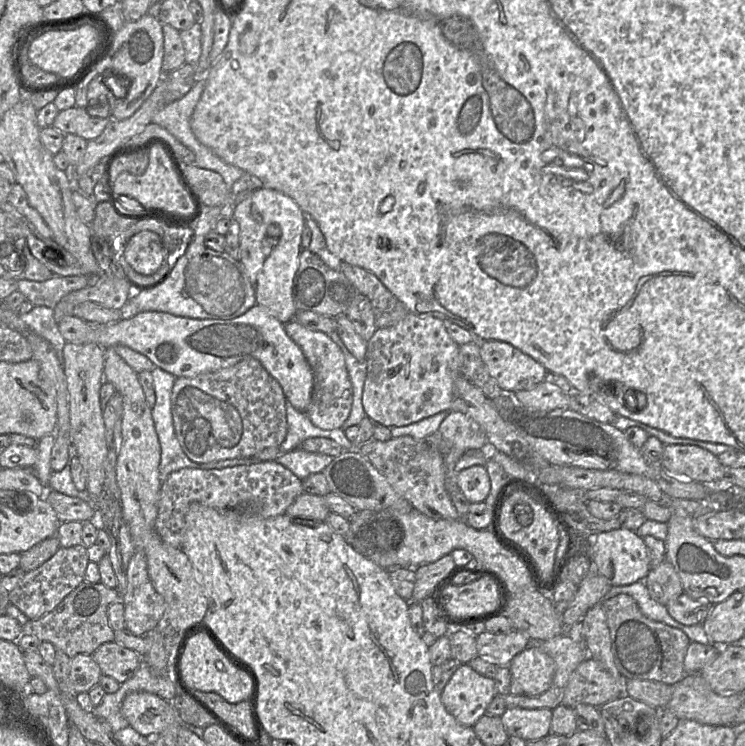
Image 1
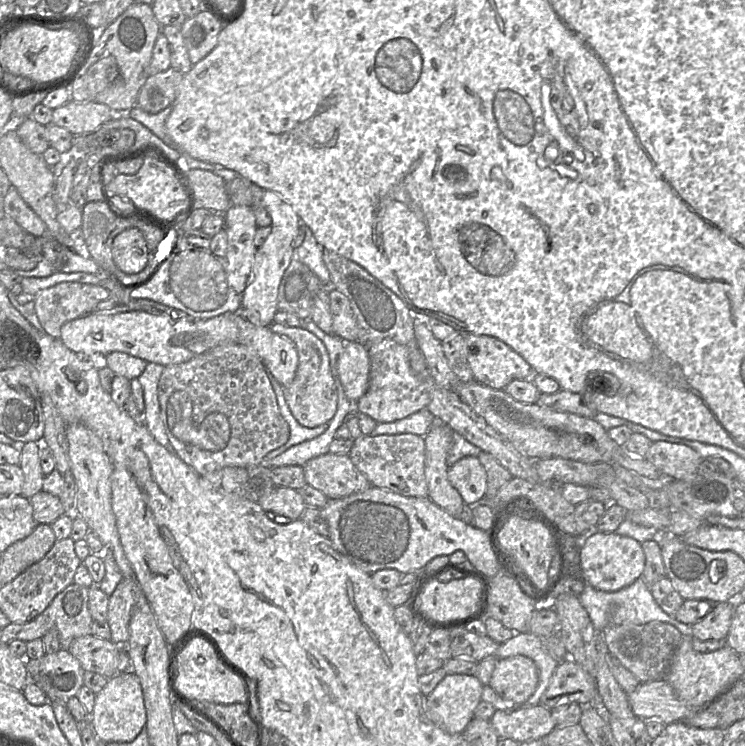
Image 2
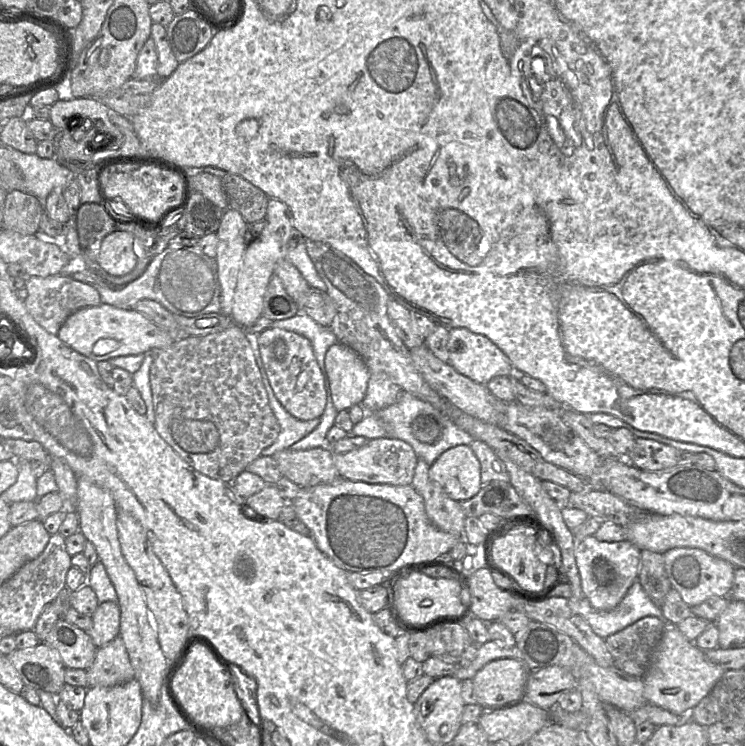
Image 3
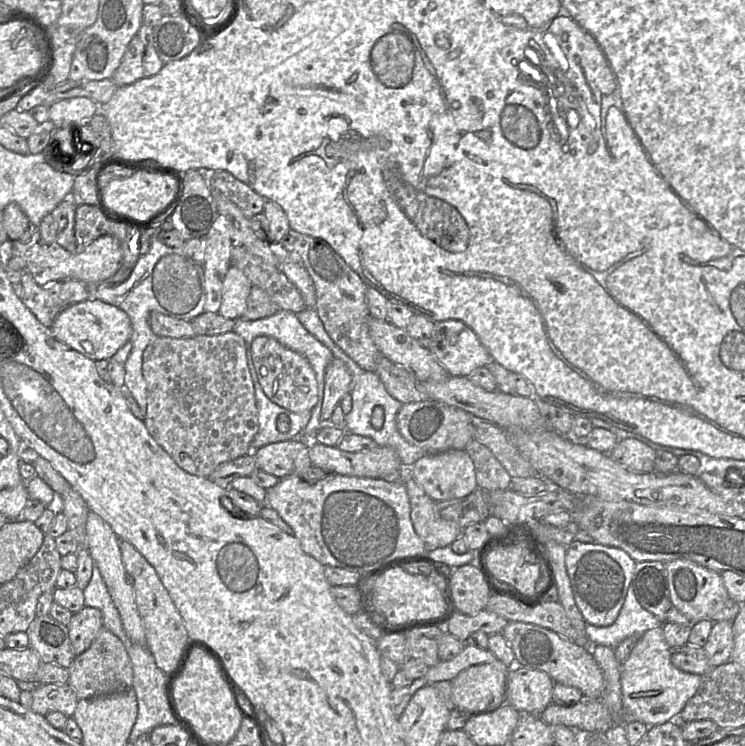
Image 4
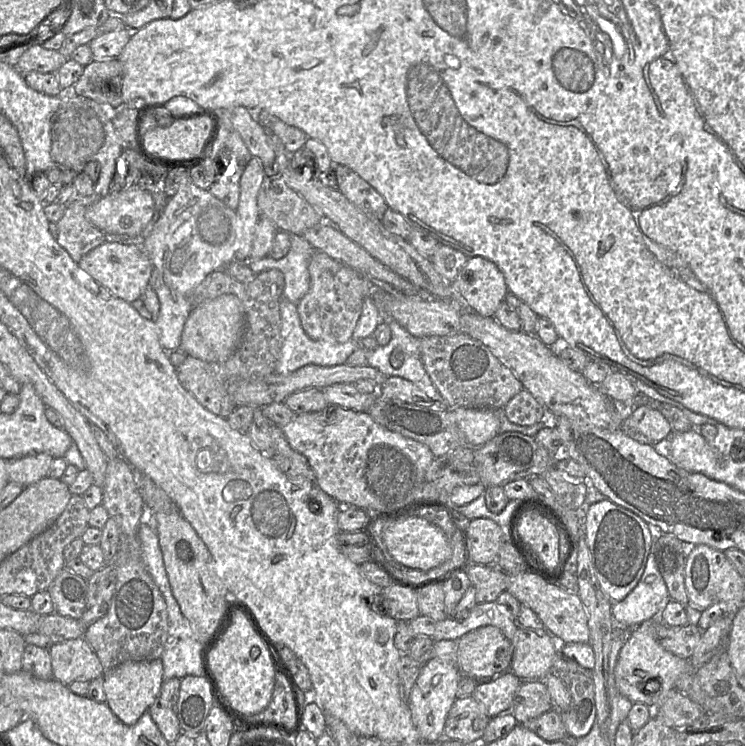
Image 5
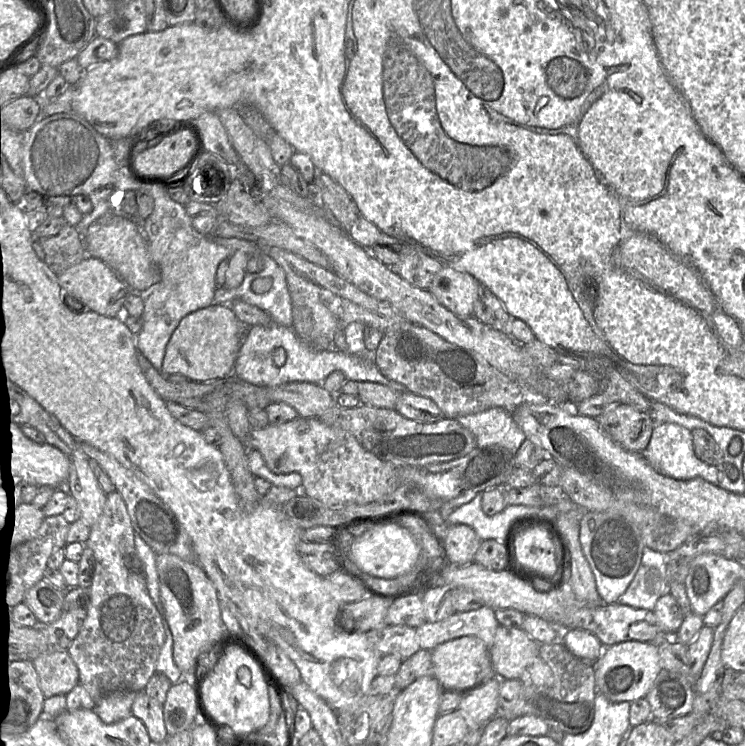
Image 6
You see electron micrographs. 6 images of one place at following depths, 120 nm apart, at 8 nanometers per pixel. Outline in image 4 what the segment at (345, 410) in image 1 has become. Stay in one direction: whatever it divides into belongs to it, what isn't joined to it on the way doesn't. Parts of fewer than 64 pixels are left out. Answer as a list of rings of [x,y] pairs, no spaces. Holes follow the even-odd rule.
[[[259,336],[252,343],[252,361],[264,394],[275,404],[295,413],[311,412],[318,400],[316,374],[300,353],[269,336]]]

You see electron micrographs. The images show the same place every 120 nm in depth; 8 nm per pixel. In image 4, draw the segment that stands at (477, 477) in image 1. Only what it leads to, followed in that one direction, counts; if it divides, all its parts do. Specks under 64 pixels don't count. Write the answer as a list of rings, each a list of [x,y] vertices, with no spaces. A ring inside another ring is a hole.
[[[465,450],[420,458],[411,466],[411,478],[434,501],[464,498],[478,489],[474,464]]]

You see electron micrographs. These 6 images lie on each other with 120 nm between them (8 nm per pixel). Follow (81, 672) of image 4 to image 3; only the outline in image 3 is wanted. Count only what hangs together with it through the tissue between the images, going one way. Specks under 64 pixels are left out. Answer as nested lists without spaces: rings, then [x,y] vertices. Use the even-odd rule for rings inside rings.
[[[120,635],[97,649],[93,664],[85,671],[88,688],[112,687],[135,678],[134,669]]]

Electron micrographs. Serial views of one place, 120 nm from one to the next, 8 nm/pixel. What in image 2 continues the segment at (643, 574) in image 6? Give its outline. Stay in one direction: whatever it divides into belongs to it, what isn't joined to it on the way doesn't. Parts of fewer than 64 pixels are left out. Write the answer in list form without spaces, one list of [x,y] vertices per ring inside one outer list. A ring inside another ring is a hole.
[[[640,577],[631,585],[616,592],[604,592],[591,587],[586,583],[583,592],[578,596],[581,605],[587,611],[589,618],[597,633],[610,626],[619,626],[623,624],[646,624],[652,621],[660,621],[674,626],[679,632],[679,628],[675,625],[675,618],[665,613],[655,602],[650,586]]]

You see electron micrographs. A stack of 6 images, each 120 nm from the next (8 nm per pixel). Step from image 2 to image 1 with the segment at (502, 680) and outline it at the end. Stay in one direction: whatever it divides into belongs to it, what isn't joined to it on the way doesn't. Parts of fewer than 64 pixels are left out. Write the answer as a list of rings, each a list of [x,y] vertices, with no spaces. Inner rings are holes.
[[[532,643],[509,663],[510,694],[535,697],[549,689],[555,675],[553,659]]]

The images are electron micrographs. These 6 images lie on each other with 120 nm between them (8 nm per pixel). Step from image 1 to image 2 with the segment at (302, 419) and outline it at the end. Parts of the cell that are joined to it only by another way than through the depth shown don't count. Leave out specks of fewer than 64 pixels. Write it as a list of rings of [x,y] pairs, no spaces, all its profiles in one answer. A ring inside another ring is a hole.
[[[268,370],[267,374],[275,392],[280,413],[289,426],[290,434],[287,442],[284,445],[265,455],[263,458],[265,461],[271,460],[272,458],[282,454],[294,445],[316,438],[328,428],[328,424],[322,424],[314,428],[306,428],[299,424],[293,417],[287,405],[283,393],[283,386],[273,377],[273,375]]]

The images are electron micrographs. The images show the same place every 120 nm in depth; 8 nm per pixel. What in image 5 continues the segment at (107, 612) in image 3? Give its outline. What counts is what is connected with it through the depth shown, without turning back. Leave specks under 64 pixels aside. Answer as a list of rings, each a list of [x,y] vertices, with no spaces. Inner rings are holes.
[[[51,613],[41,616],[38,621],[38,629],[24,637],[26,644],[47,648],[51,644],[83,637],[87,628],[79,619],[61,616]]]

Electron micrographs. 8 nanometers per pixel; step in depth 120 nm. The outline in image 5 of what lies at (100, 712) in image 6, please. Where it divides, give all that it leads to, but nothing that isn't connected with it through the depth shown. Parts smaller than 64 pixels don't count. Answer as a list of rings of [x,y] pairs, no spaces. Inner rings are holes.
[[[161,659],[124,662],[103,675],[105,702],[122,723],[132,726],[155,702],[163,681]]]

